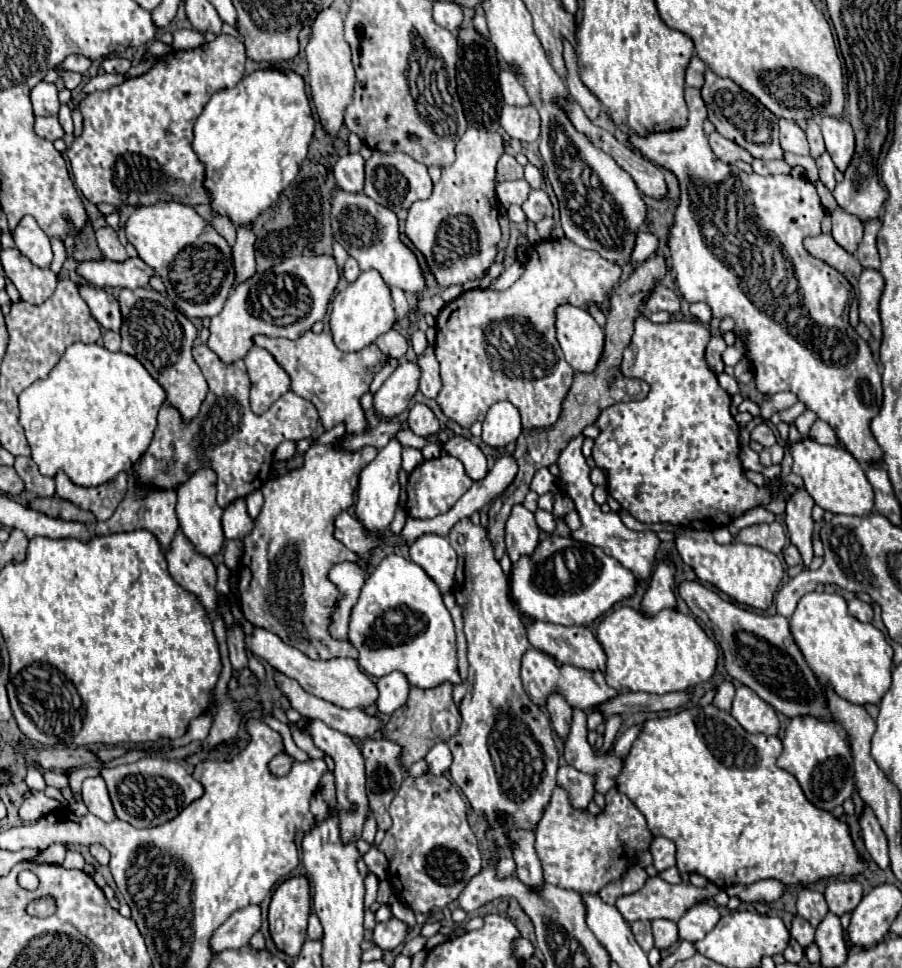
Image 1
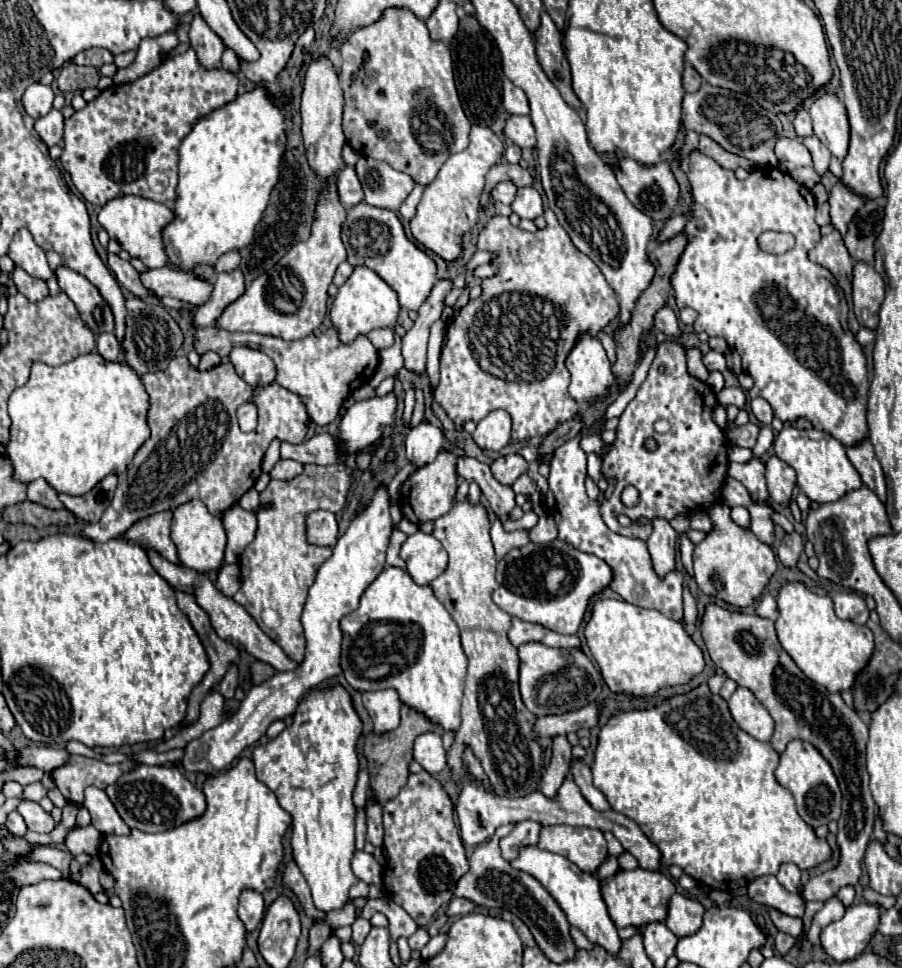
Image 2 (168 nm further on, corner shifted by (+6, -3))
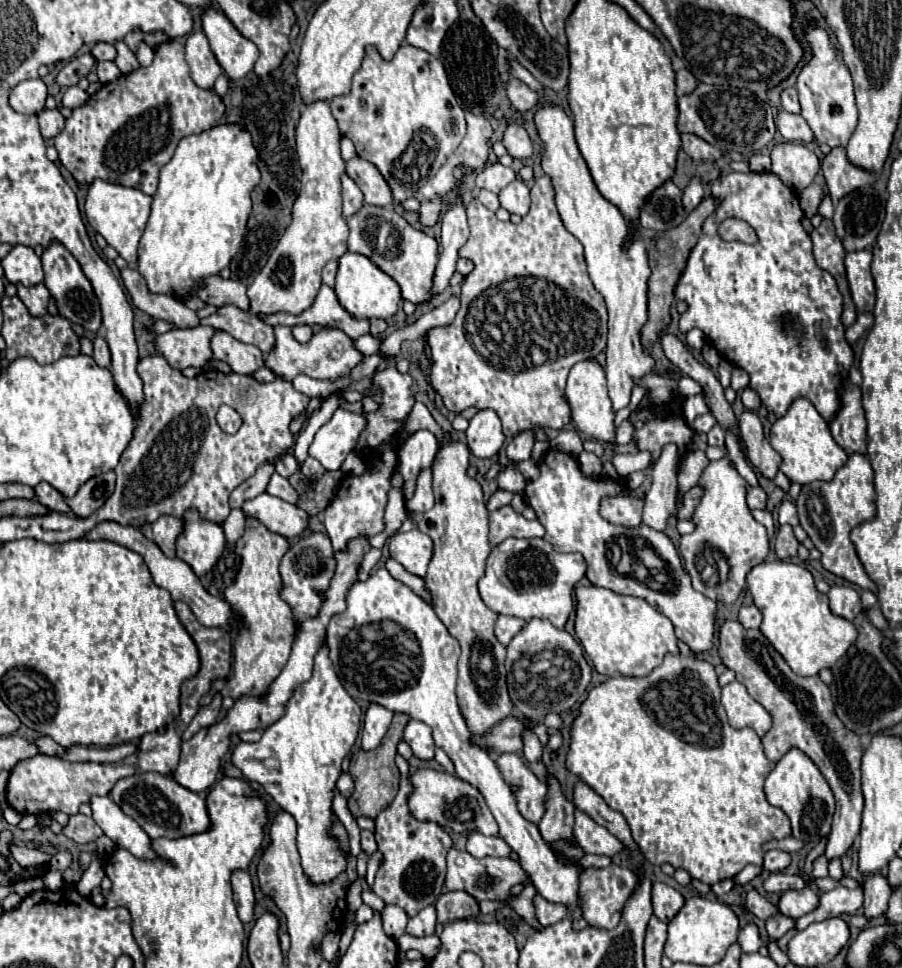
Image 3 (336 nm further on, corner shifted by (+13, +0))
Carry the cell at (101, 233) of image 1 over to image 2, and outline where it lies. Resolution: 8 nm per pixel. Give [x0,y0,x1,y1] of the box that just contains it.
[108,255,154,299]

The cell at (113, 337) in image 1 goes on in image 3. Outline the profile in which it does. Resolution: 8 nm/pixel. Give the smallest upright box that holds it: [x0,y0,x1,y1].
[93,336,111,368]

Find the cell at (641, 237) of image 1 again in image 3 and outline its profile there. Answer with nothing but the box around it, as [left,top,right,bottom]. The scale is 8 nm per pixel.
[683,178,703,212]

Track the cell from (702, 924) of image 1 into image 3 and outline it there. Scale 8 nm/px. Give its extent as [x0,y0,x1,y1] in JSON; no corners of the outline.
[653,882,685,922]

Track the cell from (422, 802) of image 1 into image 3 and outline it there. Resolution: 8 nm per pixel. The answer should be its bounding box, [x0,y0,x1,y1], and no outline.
[373,756,453,916]

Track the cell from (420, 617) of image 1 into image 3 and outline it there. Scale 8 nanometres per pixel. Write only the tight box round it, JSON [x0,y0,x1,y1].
[327,568,581,912]

